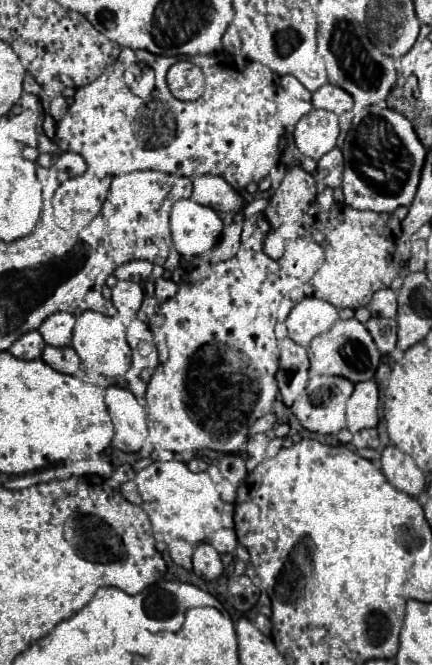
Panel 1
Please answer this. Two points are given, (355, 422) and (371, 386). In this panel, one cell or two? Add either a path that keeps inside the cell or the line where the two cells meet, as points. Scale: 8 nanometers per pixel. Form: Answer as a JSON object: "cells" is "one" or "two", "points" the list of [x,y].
{"cells":"one","points":[[371,405]]}

